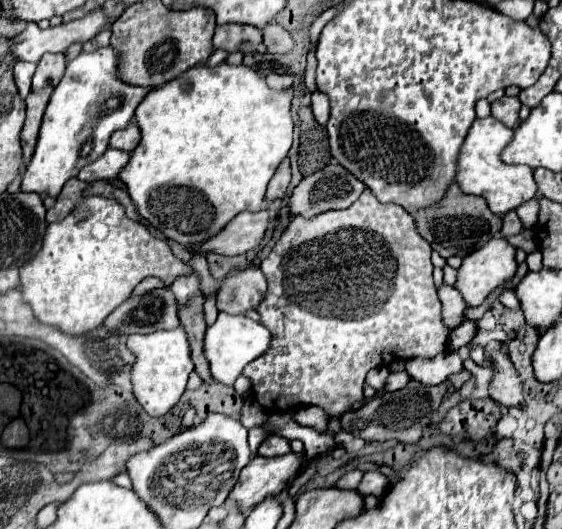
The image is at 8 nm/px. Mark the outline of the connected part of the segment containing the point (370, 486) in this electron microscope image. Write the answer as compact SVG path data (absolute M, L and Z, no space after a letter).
M367 471L363 475L363 481L359 483L359 493L361 495L375 495L377 499L381 499L389 489L389 479L379 473L379 471Z

